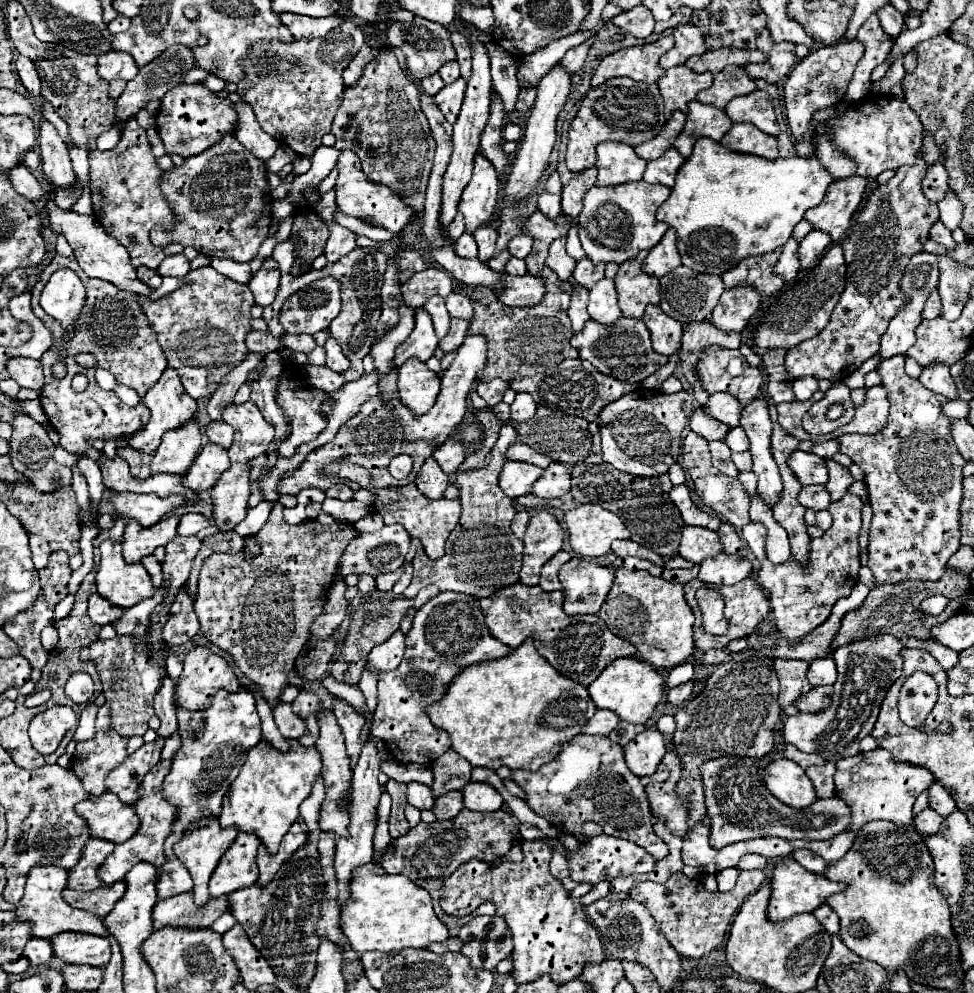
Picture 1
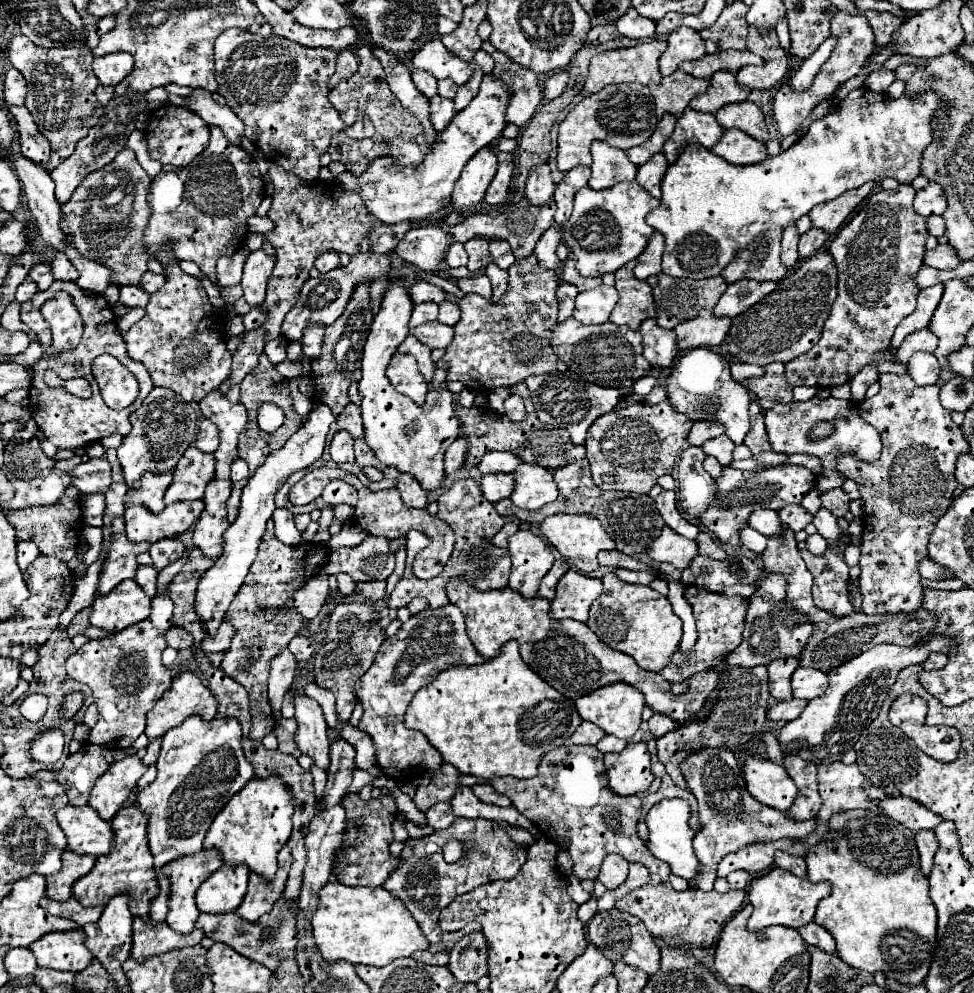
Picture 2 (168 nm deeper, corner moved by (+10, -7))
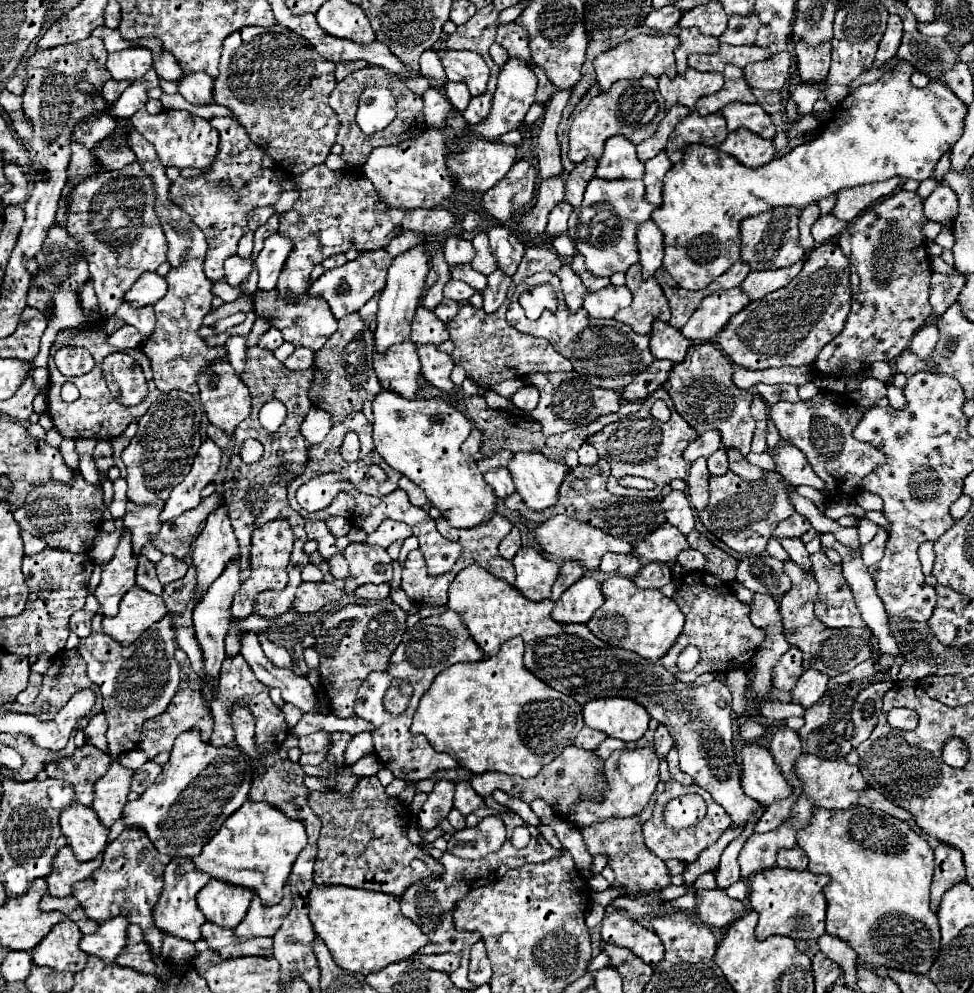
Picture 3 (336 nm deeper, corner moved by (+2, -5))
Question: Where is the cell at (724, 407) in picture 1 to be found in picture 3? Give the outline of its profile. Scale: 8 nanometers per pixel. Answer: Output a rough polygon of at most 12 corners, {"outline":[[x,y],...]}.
{"outline":[[716,429],[698,435],[686,451],[684,459],[708,457],[718,451],[720,433]]}

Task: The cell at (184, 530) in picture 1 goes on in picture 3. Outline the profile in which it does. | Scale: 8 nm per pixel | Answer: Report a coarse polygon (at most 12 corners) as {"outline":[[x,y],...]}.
{"outline":[[164,555],[156,565],[162,585],[182,579],[186,561]]}

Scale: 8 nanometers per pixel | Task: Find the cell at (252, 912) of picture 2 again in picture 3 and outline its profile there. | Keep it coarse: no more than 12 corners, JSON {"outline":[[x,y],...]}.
{"outline":[[290,879],[280,905],[252,899],[238,937],[272,937],[292,907]]}

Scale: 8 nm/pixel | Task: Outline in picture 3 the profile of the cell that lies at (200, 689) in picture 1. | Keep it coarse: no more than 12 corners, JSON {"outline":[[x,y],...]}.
{"outline":[[194,689],[174,695],[168,709],[144,723],[140,747],[148,759],[170,751],[176,735],[202,729],[214,719]]}

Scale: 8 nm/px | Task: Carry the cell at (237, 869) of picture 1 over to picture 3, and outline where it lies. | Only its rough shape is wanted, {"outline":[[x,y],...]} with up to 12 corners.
{"outline":[[210,879],[196,901],[208,921],[236,927],[252,889]]}

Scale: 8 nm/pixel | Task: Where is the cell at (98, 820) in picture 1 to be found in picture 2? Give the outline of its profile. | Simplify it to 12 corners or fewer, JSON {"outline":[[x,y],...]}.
{"outline":[[90,805],[56,811],[68,849],[106,855],[112,849],[110,821]]}

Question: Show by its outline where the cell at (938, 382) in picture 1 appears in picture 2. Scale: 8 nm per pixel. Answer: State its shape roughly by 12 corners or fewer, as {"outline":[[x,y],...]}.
{"outline":[[920,351],[906,363],[918,385],[938,383],[940,363]]}

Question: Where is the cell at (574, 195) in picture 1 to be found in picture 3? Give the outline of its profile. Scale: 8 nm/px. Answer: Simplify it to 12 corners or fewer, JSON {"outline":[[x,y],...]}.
{"outline":[[588,157],[570,171],[566,197],[572,207],[582,203],[596,163]]}

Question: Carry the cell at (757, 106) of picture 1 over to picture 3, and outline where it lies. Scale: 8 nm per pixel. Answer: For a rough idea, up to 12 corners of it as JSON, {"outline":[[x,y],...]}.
{"outline":[[758,103],[722,109],[728,131],[748,129],[764,139],[776,135],[772,117]]}

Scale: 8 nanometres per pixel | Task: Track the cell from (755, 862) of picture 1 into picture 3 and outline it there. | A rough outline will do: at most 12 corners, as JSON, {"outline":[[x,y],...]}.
{"outline":[[744,879],[732,883],[726,891],[730,897],[748,897],[748,885]]}

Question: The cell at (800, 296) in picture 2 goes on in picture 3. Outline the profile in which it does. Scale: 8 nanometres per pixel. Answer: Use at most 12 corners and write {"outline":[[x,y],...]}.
{"outline":[[810,251],[716,343],[746,369],[812,365],[842,331],[848,259]]}

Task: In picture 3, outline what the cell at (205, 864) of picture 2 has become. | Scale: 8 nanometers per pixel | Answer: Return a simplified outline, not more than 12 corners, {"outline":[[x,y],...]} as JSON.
{"outline":[[172,859],[154,923],[196,941],[206,921],[196,893],[210,881],[192,859]]}

